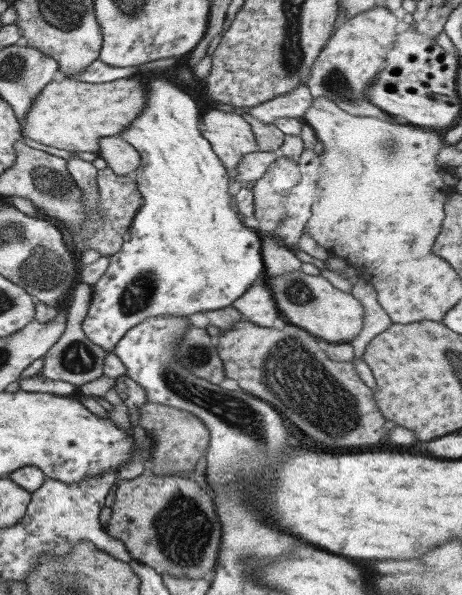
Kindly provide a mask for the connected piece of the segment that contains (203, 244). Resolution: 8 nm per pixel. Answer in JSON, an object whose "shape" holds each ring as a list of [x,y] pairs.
{"shape":[[[151,76],[143,83],[147,92],[142,111],[119,133],[139,153],[141,164],[133,179],[143,205],[131,219],[129,240],[108,257],[108,267],[91,286],[91,300],[81,321],[83,334],[107,352],[113,350],[127,329],[143,319],[159,315],[188,317],[195,312],[228,307],[251,283],[259,283],[265,275],[256,229],[229,205],[227,180],[230,176],[209,141],[201,136],[197,104],[163,76]]]}

